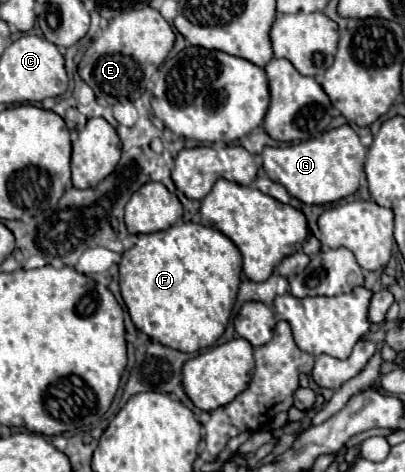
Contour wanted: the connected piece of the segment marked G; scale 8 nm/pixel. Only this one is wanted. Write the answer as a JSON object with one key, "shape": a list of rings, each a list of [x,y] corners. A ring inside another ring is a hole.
{"shape":[[[342,125],[326,131],[322,137],[302,141],[298,145],[266,147],[262,157],[262,167],[272,181],[284,185],[292,197],[306,205],[322,205],[340,201],[358,189],[366,161],[366,147],[350,125]]]}

